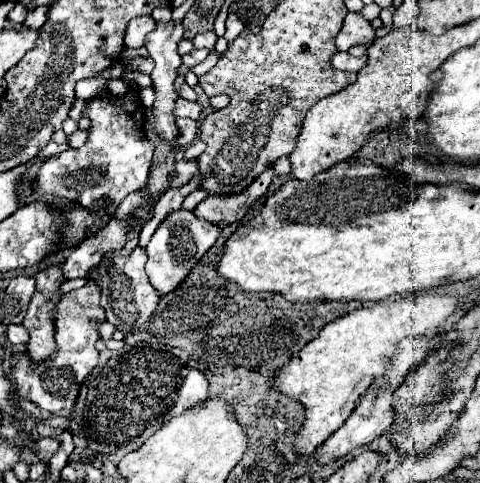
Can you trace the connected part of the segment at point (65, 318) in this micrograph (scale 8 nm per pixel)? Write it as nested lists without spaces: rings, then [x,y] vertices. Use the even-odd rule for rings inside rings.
[[[88,277],[86,285],[66,293],[56,309],[52,311],[54,321],[54,339],[56,351],[50,353],[48,359],[34,363],[28,357],[28,351],[14,353],[14,365],[10,371],[10,381],[14,383],[14,399],[16,407],[24,411],[26,417],[34,419],[50,419],[50,417],[70,417],[74,411],[74,403],[84,379],[98,365],[98,349],[96,341],[100,339],[98,323],[104,321],[102,305],[100,305],[100,287],[94,277]]]

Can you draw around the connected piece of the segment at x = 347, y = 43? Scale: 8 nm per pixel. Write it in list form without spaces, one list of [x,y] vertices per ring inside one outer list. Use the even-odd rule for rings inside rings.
[[[348,13],[342,31],[336,35],[336,49],[348,51],[356,45],[370,45],[374,41],[374,29],[360,13]]]

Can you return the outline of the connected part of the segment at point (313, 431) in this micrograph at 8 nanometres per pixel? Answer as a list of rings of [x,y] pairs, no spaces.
[[[412,295],[400,301],[380,301],[372,307],[350,311],[328,323],[312,341],[308,341],[298,355],[282,365],[270,379],[272,391],[300,401],[304,407],[304,423],[296,433],[294,453],[310,455],[360,401],[370,381],[382,373],[386,357],[394,353],[396,343],[406,337],[422,337],[436,333],[446,317],[456,309],[454,295]]]

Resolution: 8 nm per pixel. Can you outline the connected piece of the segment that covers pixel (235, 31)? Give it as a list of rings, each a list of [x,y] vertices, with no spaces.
[[[236,13],[228,14],[226,20],[226,32],[224,37],[231,42],[234,40],[244,29],[243,23],[240,21],[238,15]]]

